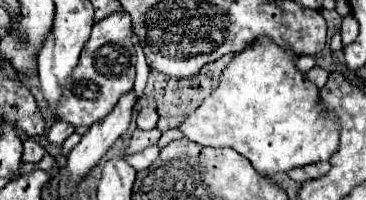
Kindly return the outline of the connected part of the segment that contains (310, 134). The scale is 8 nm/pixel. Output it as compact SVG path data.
M261 38L247 46L247 50L239 52L223 70L219 86L215 92L201 102L197 110L185 116L185 120L177 126L189 140L199 144L215 144L233 148L257 170L257 174L271 178L277 172L289 172L293 168L301 168L313 162L329 160L339 144L339 130L333 116L323 114L319 104L319 88L313 86L303 72L293 66L293 52L279 48L269 38Z

